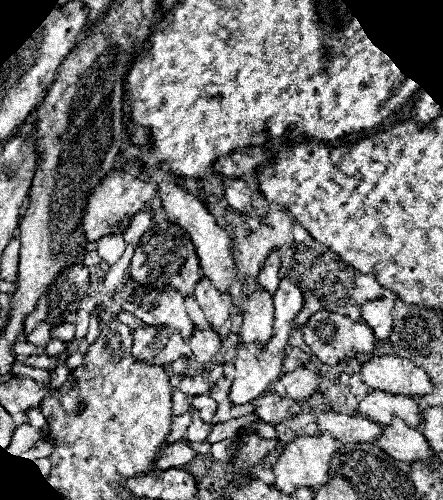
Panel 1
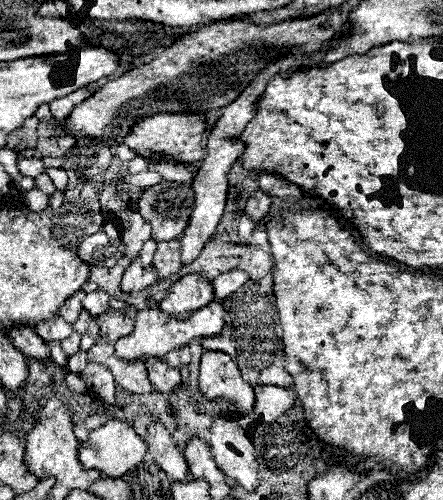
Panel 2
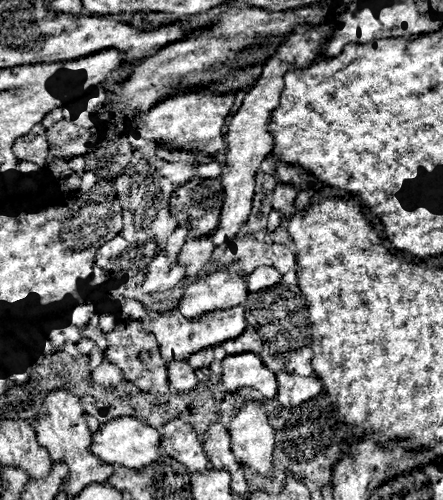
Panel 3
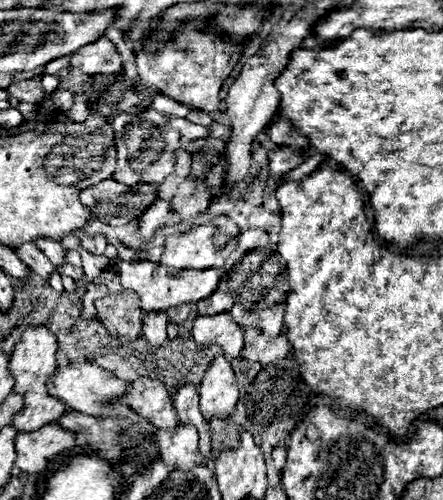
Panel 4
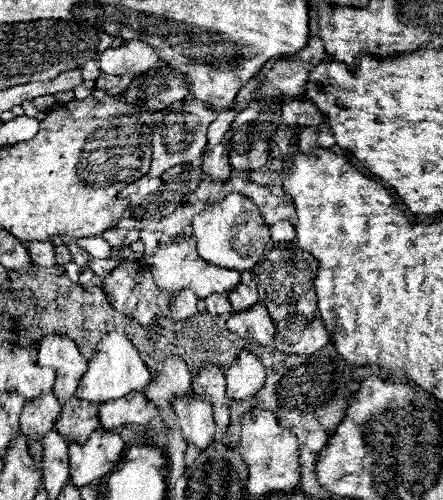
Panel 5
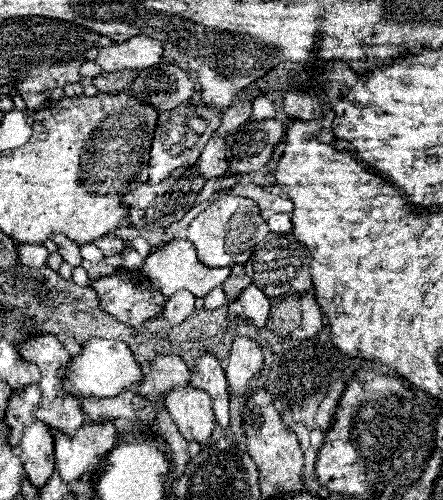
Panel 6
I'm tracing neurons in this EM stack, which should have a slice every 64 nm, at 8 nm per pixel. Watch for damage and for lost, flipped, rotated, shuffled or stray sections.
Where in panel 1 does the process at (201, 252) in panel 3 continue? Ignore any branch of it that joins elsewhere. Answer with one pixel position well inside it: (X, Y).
(218, 306)

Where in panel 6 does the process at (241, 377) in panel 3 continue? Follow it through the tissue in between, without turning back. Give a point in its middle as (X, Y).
(252, 302)

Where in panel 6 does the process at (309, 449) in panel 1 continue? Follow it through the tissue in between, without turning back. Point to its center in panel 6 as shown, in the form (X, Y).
(105, 369)

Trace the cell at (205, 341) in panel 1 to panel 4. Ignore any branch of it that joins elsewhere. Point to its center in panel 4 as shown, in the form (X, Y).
(161, 216)

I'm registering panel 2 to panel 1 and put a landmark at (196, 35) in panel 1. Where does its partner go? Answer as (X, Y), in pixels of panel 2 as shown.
(355, 88)

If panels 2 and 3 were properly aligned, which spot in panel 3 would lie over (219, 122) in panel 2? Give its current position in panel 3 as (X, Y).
(238, 113)

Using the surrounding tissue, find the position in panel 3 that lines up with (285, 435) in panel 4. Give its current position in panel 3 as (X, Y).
(328, 464)

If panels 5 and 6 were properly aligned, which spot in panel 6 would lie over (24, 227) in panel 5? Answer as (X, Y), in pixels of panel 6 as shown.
(24, 234)

